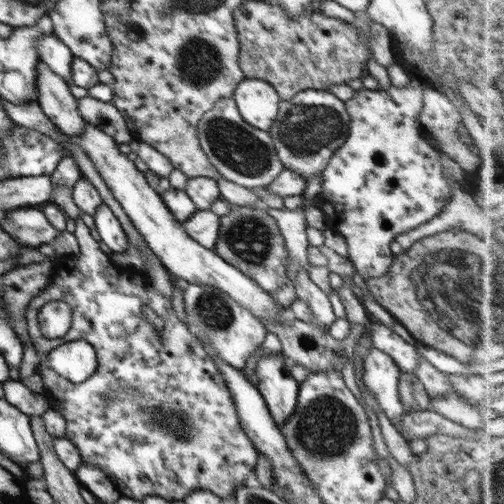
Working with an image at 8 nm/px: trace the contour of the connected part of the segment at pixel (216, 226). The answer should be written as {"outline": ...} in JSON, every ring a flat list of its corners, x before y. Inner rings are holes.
{"outline":[[210,210,197,211,189,220,181,224,190,237,202,246,215,250,220,234,221,217]]}

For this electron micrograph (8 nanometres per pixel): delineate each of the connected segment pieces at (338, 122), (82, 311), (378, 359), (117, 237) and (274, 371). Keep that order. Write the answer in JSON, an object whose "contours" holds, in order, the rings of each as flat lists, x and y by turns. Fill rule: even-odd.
{"contours":[[[306,89,290,100,280,101,276,120,268,132,280,163,307,182,327,168,331,155,346,141,349,130,350,116,344,101,331,91]],[[82,212,75,222,73,233,78,240,80,254,58,256,50,284,29,302,25,313,28,332,40,364,46,364,44,353,76,340,86,340,96,352,94,374,79,385,71,384,68,380,59,382,54,372,38,371,42,376,46,398,52,406,57,406,67,423,66,438,76,445,82,465,92,465,104,471,121,496,137,501,143,501,146,496,162,496,174,501,184,500,196,489,212,491,221,499,232,495,236,488,246,482,249,472,255,471,258,452,242,430,234,399,218,365,204,350,200,340,180,321,170,298,156,290,148,277,136,278,136,269,113,262,100,249,90,234,90,228,81,220,81,215],[53,300,64,300,72,307,72,324,62,338,46,338,40,331,40,308],[144,306,164,318,162,335,142,313]],[[373,346,364,358,362,380,376,397,389,422,397,428,399,423,406,420,404,416,408,415,398,393,401,373,390,355]],[[102,203,101,206,98,206,93,217,95,228,104,244,109,246,113,253,126,252,129,244,128,238,112,210,105,203]],[[282,353,262,355,255,371,258,376,256,388,262,394,272,419,281,427,296,409,299,382,284,365]]]}

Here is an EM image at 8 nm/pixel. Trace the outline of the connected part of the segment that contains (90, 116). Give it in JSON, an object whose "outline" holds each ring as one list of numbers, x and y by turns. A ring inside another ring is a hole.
{"outline":[[85,96,77,99,77,108,85,122,94,124,105,134,114,137,114,142,118,145,131,143,131,133,126,120,111,102]]}

